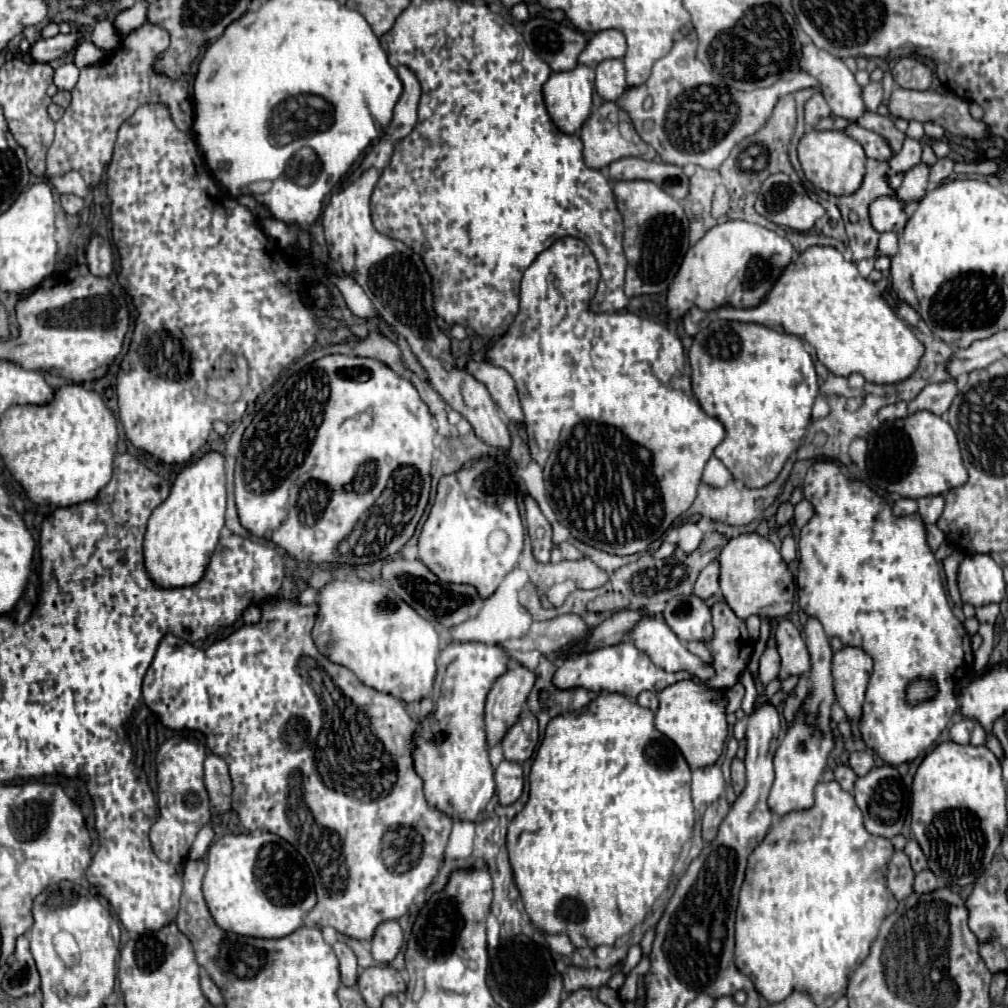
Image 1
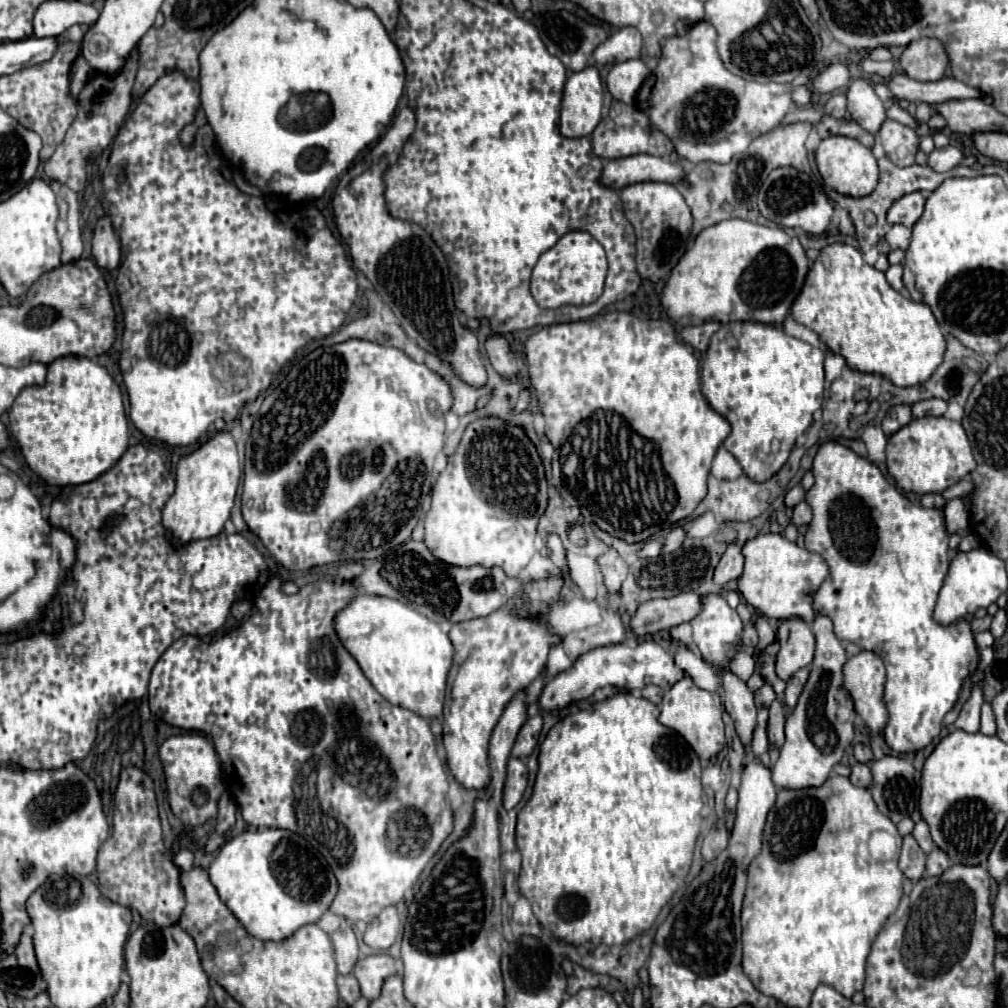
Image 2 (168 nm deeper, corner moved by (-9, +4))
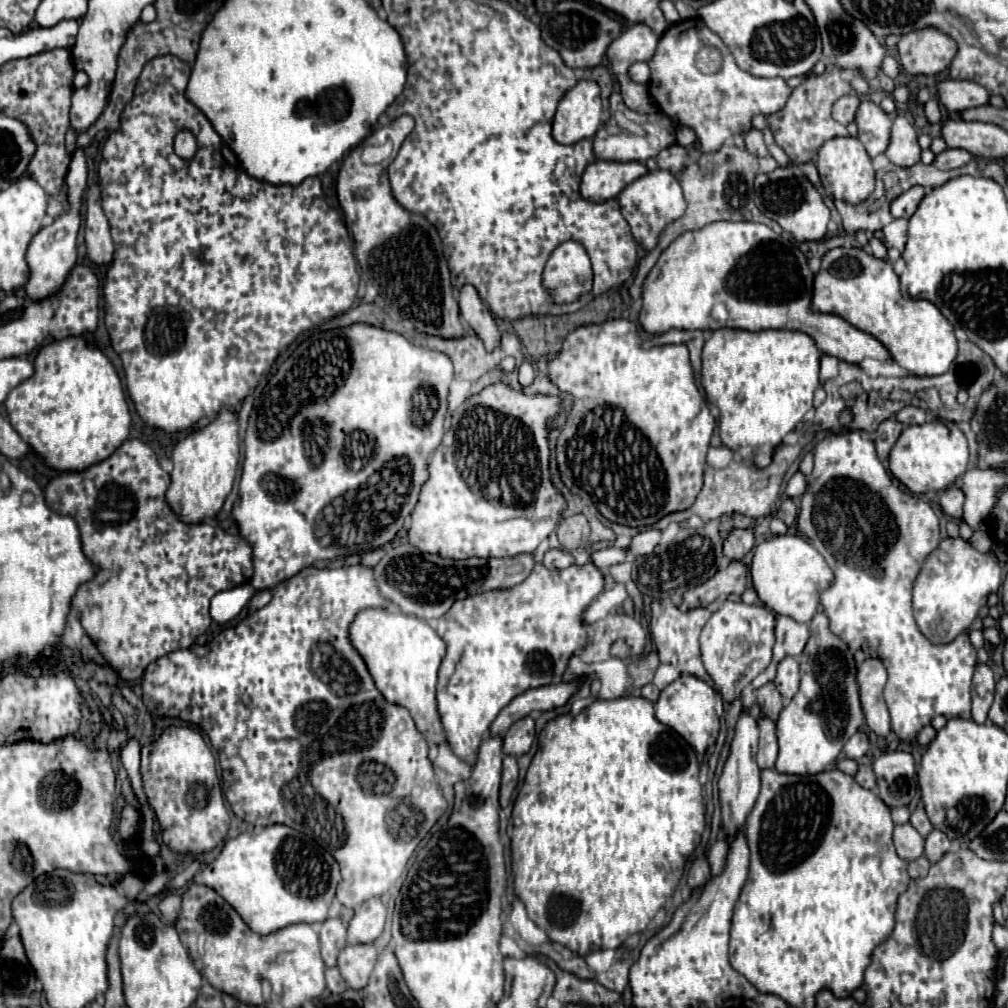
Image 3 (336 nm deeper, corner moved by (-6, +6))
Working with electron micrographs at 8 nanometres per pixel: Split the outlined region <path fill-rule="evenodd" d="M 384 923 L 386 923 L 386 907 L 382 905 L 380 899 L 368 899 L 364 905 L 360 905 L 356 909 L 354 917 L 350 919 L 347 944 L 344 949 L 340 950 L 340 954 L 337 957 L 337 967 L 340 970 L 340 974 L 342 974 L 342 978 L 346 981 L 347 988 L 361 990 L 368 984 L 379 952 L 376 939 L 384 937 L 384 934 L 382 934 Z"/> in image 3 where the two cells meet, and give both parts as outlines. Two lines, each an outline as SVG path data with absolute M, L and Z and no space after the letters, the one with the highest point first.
M368 899L364 905L360 905L356 909L354 917L348 923L347 944L378 943L376 939L384 937L382 934L384 923L386 923L386 907L382 905L382 901L380 899Z
M372 943L346 944L340 950L337 967L347 988L361 990L368 984L378 952L378 945Z

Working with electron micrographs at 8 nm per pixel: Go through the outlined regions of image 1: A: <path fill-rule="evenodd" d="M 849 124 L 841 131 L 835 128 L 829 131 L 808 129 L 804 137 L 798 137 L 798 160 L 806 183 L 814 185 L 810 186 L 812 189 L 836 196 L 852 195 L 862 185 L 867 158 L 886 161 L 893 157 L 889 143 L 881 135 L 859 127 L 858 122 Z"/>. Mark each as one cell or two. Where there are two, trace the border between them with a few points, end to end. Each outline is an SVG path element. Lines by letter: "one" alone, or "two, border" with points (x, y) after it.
A: two, border (841, 132), (851, 136), (861, 146), (867, 157)

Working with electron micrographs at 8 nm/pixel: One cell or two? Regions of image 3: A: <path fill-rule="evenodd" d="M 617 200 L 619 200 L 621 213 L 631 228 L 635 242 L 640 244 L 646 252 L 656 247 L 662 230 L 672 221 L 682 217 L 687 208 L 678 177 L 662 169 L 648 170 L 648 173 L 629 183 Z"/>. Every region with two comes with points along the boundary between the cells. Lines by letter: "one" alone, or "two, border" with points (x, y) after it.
A: one

